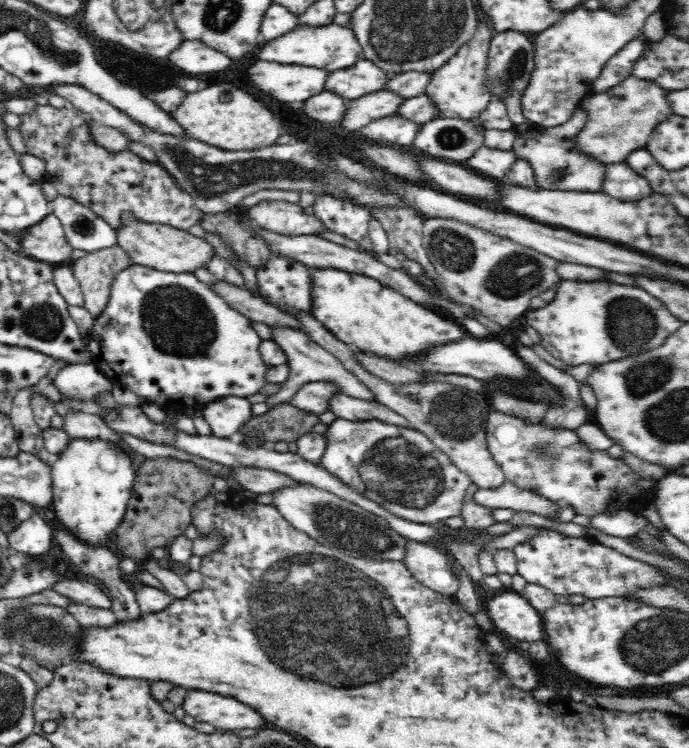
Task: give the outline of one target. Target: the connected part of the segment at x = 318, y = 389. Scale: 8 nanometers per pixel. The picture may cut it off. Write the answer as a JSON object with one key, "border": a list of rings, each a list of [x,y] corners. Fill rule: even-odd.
{"border":[[[328,381],[309,382],[300,387],[296,394],[290,398],[290,405],[304,412],[322,414],[328,411],[328,402],[332,394],[339,391],[336,383]]]}

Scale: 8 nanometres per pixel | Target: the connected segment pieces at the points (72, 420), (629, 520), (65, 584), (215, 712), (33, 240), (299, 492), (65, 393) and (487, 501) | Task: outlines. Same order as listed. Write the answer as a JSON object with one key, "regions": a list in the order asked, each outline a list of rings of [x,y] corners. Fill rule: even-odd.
{"regions":[[[[73,411],[63,416],[64,431],[71,439],[106,440],[119,446],[121,436],[112,431],[98,415]]],[[[620,510],[614,514],[596,514],[591,517],[590,526],[602,530],[604,534],[620,538],[634,537],[640,531],[651,530],[651,524],[642,515],[628,510]]],[[[56,581],[51,588],[62,596],[89,607],[111,608],[112,606],[112,599],[103,586],[87,581]]],[[[187,690],[181,707],[186,715],[195,718],[195,722],[208,722],[222,732],[243,728],[258,730],[271,726],[250,706],[212,692]]],[[[53,212],[13,237],[22,246],[21,254],[53,265],[68,263],[73,251],[65,240],[60,219]]],[[[306,483],[284,486],[272,493],[276,509],[294,528],[315,538],[320,544],[332,548],[348,548],[350,556],[374,560],[404,561],[408,539],[394,531],[388,521],[332,492]]],[[[93,363],[64,366],[54,377],[62,400],[77,399],[94,401],[103,392],[111,392],[116,385]]],[[[505,480],[500,489],[478,489],[472,496],[472,503],[486,509],[510,509],[512,511],[526,511],[540,514],[548,518],[555,518],[560,510],[558,503],[552,503],[540,495],[530,491],[521,490],[515,484]]]]}

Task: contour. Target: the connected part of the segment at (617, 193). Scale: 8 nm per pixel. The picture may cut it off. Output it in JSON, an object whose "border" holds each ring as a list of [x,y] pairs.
{"border":[[[627,162],[610,163],[605,172],[602,190],[622,202],[636,202],[652,194],[648,180],[640,176]]]}

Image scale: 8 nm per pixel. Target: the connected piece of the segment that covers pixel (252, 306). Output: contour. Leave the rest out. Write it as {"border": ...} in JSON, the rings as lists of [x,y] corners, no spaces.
{"border":[[[218,280],[216,284],[208,287],[217,295],[220,295],[232,308],[241,312],[252,321],[260,321],[268,326],[292,327],[305,332],[301,328],[301,324],[293,316],[262,300],[260,296],[254,297],[249,290],[238,288],[223,280]]]}

